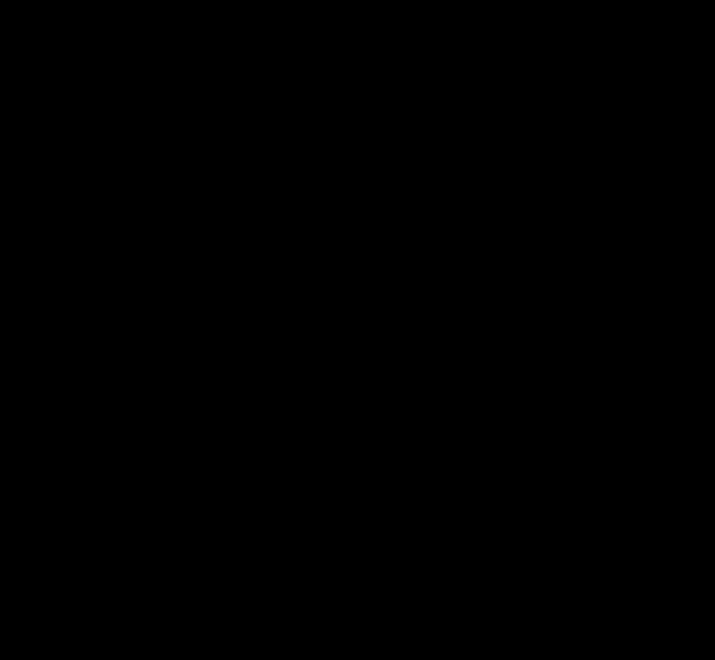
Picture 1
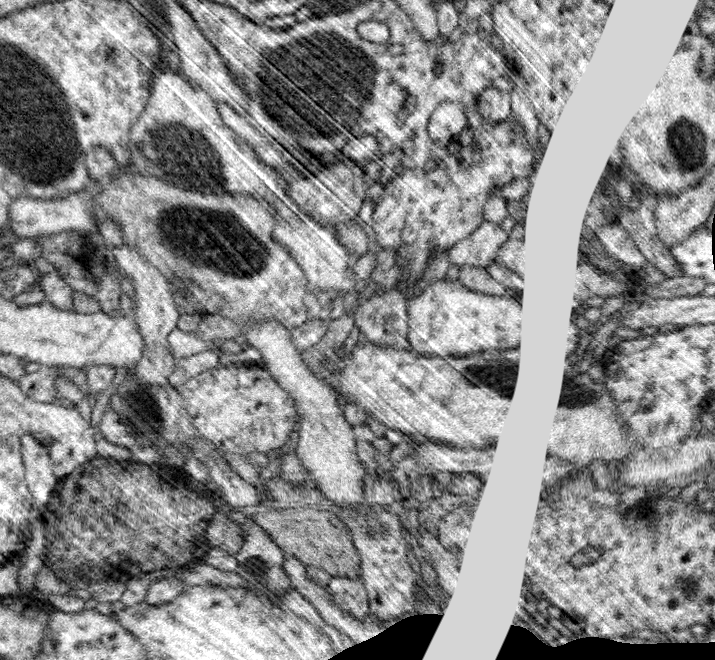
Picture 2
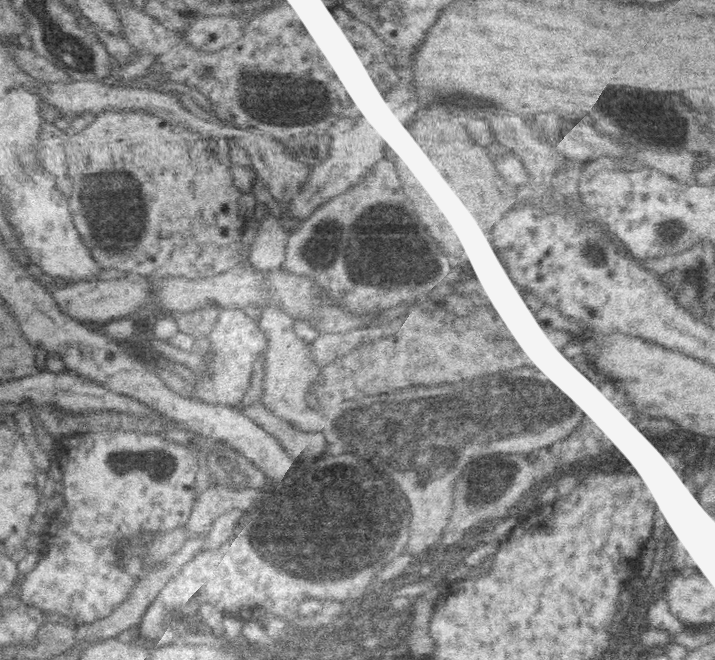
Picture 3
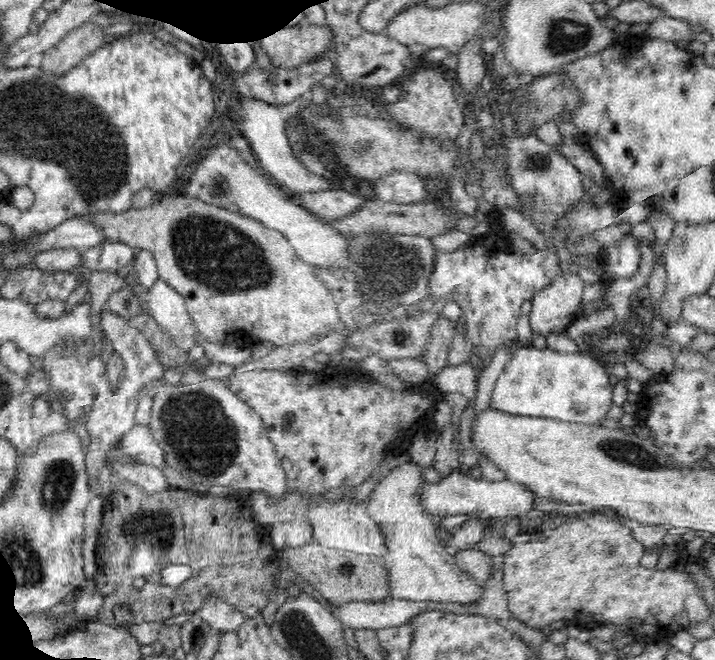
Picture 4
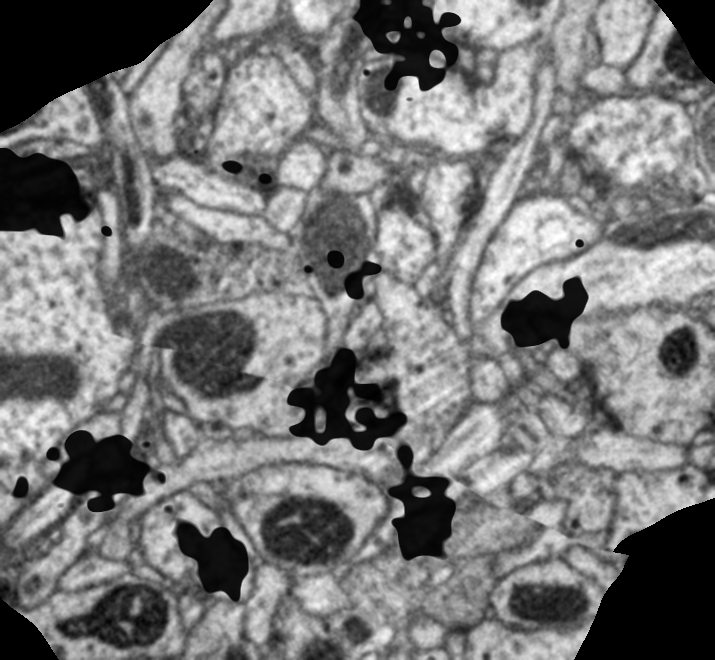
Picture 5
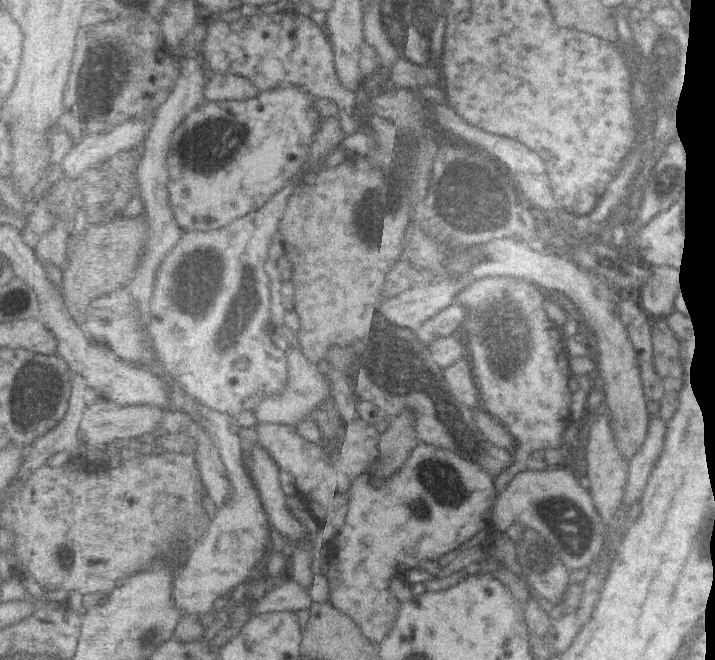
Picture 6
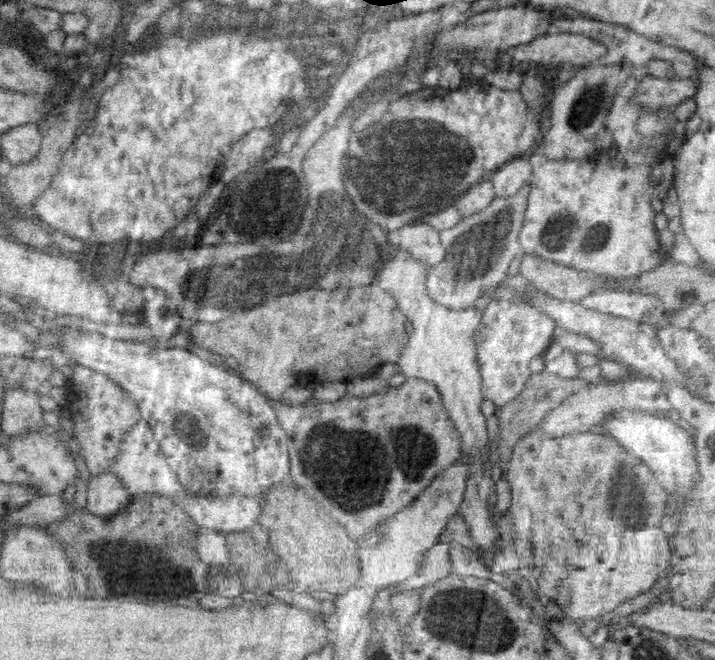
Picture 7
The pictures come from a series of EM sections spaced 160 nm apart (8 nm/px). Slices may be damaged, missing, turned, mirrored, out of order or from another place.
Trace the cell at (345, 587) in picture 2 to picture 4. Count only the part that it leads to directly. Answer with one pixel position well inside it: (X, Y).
(396, 642)

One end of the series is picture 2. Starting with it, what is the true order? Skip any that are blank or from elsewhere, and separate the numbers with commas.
2, 4, 5, 6, 7, 3

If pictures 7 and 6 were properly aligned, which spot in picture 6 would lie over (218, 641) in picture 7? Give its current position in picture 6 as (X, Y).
(35, 142)

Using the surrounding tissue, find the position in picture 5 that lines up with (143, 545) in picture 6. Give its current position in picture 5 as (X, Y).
(610, 296)

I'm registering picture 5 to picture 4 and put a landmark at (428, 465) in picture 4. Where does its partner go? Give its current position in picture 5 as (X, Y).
(477, 386)

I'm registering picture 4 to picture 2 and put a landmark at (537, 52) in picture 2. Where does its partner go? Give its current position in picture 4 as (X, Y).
(602, 109)

